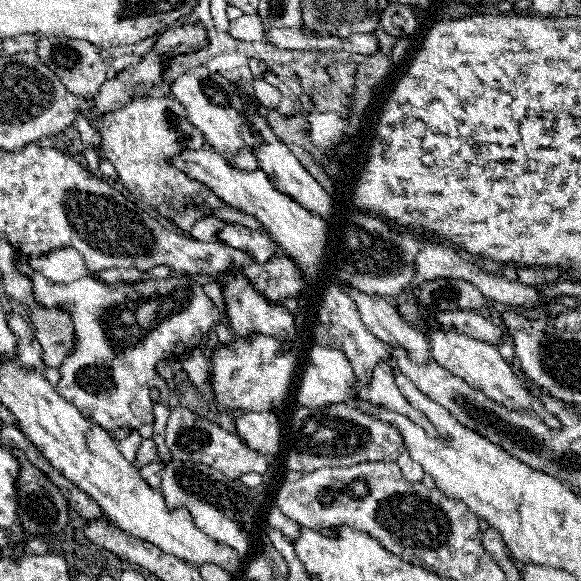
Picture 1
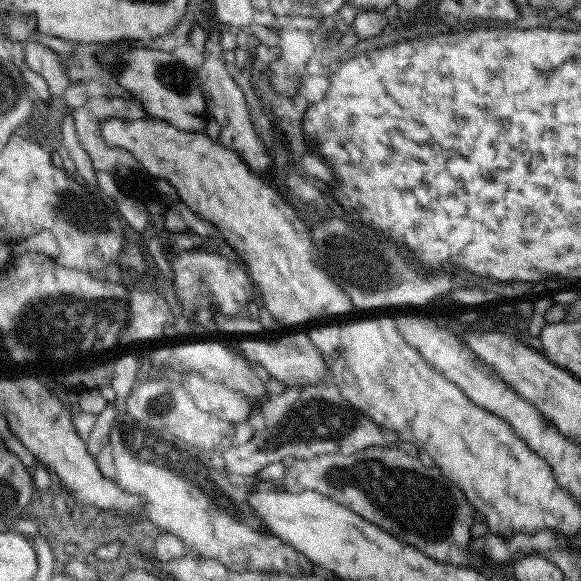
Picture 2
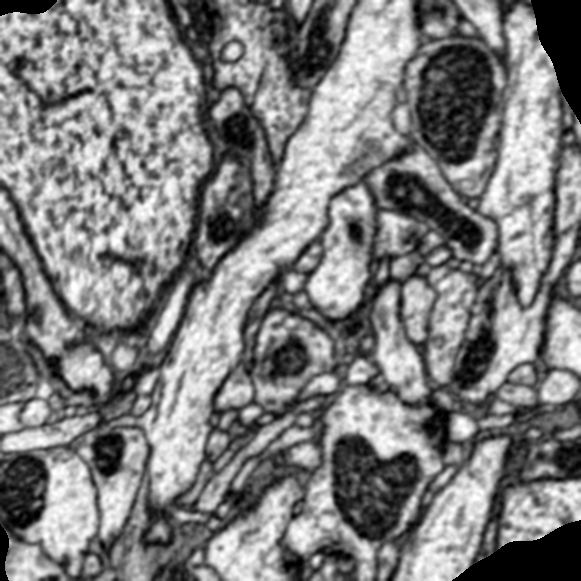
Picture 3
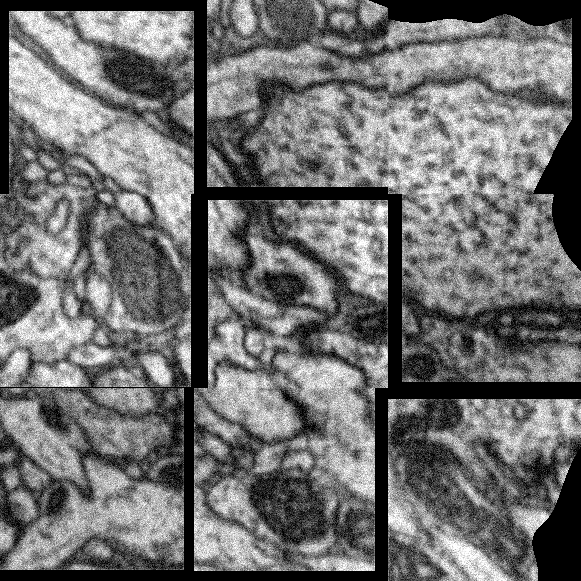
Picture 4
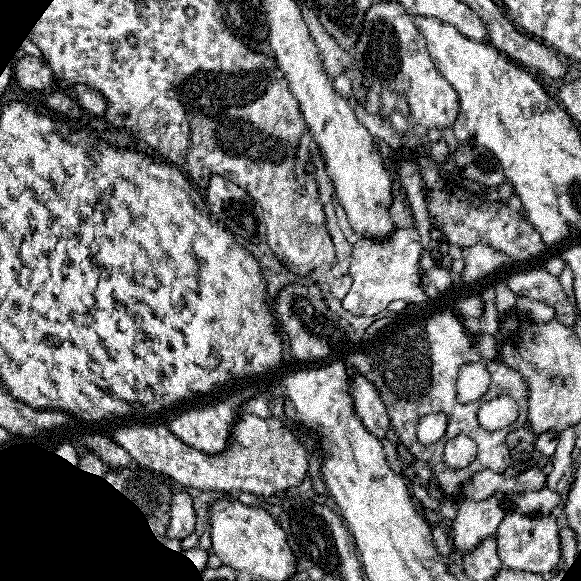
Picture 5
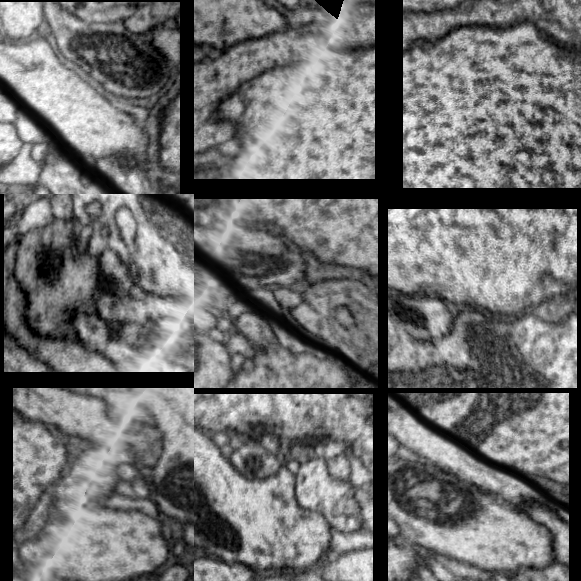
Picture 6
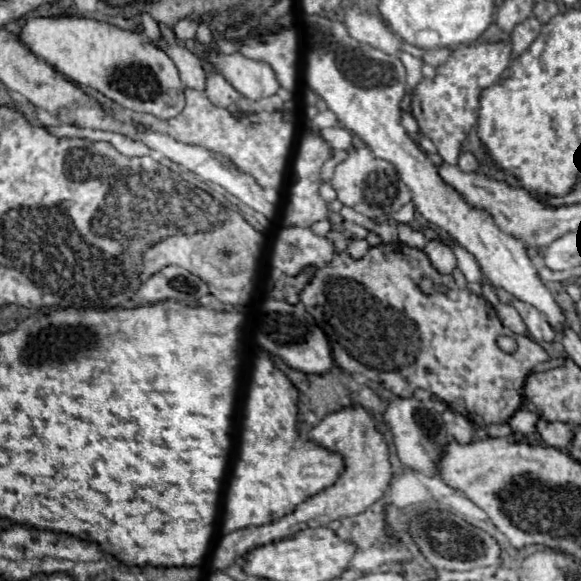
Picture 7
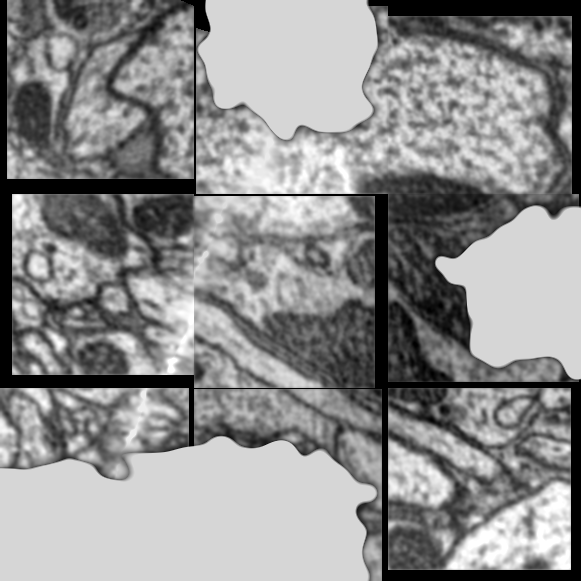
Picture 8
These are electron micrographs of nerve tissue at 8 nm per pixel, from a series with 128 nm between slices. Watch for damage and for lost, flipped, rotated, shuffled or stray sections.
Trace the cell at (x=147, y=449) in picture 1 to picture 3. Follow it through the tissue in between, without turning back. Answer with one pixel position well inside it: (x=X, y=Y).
(x=515, y=394)

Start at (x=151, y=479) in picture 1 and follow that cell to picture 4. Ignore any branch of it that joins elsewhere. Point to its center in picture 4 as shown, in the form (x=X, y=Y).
(x=35, y=479)

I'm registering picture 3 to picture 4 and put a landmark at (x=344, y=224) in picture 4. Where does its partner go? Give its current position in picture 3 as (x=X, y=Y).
(x=160, y=207)

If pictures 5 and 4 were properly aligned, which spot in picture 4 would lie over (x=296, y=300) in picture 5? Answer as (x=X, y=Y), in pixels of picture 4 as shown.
(x=283, y=289)

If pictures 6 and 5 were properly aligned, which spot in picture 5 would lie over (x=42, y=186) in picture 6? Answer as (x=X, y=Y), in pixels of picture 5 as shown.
(x=507, y=463)

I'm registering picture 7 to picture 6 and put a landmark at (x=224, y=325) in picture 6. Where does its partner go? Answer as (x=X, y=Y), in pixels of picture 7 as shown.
(x=327, y=220)

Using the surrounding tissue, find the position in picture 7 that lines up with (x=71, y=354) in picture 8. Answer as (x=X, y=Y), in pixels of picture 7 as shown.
(x=409, y=197)

